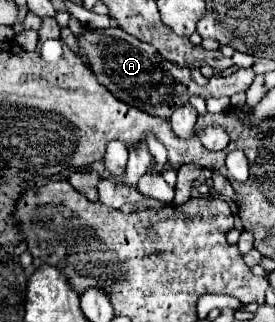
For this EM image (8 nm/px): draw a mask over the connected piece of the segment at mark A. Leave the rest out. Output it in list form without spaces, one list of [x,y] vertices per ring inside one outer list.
[[[117,26],[107,30],[87,30],[85,34],[77,36],[77,40],[79,40],[79,46],[85,50],[85,54],[89,56],[89,66],[93,74],[97,76],[97,80],[121,102],[131,104],[151,116],[169,118],[193,94],[199,94],[203,98],[209,98],[209,96],[219,98],[219,96],[233,96],[237,92],[245,92],[255,78],[253,68],[241,68],[233,72],[231,76],[209,78],[207,86],[197,86],[191,78],[189,68],[181,68],[165,60],[163,56],[157,54],[153,46],[137,40],[135,36],[127,34],[125,30]]]

